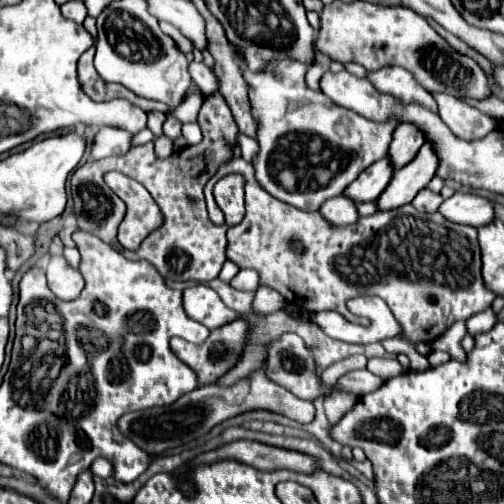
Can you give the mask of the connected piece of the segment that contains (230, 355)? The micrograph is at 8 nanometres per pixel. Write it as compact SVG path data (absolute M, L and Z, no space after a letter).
M236 319L212 331L204 345L192 345L180 337L174 337L170 345L176 357L198 373L200 385L214 383L238 361L240 347L246 335L246 325L246 321Z

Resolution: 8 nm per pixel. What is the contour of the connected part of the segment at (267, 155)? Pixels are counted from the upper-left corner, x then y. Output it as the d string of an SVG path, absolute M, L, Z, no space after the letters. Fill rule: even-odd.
M234 49L234 57L238 61L244 81L248 83L250 107L252 107L252 115L258 123L258 133L256 133L258 153L252 161L252 165L256 169L256 181L272 197L276 197L288 205L294 205L302 211L312 211L312 205L314 205L314 211L316 211L316 209L320 209L320 205L326 199L340 195L366 167L370 167L374 161L388 155L388 145L392 141L392 129L396 129L396 125L400 125L400 121L392 119L392 121L376 123L350 109L344 109L344 107L332 103L320 91L312 91L312 89L308 91L308 85L304 81L306 65L296 59L276 59L276 61L270 61L264 67L264 71L254 73L246 67L246 61L242 59L240 49Z

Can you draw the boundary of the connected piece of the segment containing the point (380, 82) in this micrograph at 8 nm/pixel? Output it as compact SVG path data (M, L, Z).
M386 65L378 71L368 71L366 79L376 87L376 91L388 93L388 95L396 97L400 103L416 101L416 103L424 105L426 109L432 109L434 113L438 113L434 97L412 77L412 73L408 73L402 67Z

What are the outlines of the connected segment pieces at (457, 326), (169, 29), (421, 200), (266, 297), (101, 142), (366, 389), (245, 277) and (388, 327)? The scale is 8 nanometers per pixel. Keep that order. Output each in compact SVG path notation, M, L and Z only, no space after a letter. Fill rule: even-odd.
M458 321L442 337L438 337L430 343L430 347L432 350L450 353L450 357L454 357L454 359L464 359L466 351L460 347L460 341L464 335L466 335L466 321Z
M160 21L160 27L162 27L164 33L168 33L168 35L178 43L178 47L180 47L184 53L192 53L192 51L194 51L192 41L190 41L188 37L184 37L184 35L180 33L180 29L176 29L174 25L170 25L170 23L166 23L166 21Z
M422 189L422 191L414 197L412 205L414 205L418 211L428 211L428 213L432 213L432 211L436 211L436 209L440 207L442 201L444 201L444 199L442 199L440 193L432 193L430 189Z
M260 287L256 291L256 299L254 299L254 311L256 313L274 313L278 309L283 309L286 305L286 300L276 293L274 289L268 289L268 287Z
M102 127L92 145L92 159L128 153L128 147L132 147L132 133L116 127Z
M362 369L362 371L352 371L352 373L346 373L344 377L340 377L340 381L336 383L336 391L342 391L342 393L352 393L356 397L364 397L372 391L376 391L384 381L376 375L372 375L368 369Z
M240 269L240 273L230 281L230 285L240 289L240 291L256 291L260 287L258 271L254 271L254 269Z
M335 311L316 313L312 321L328 337L344 343L380 343L388 337L400 337L400 323L374 323L374 329L362 329Z

